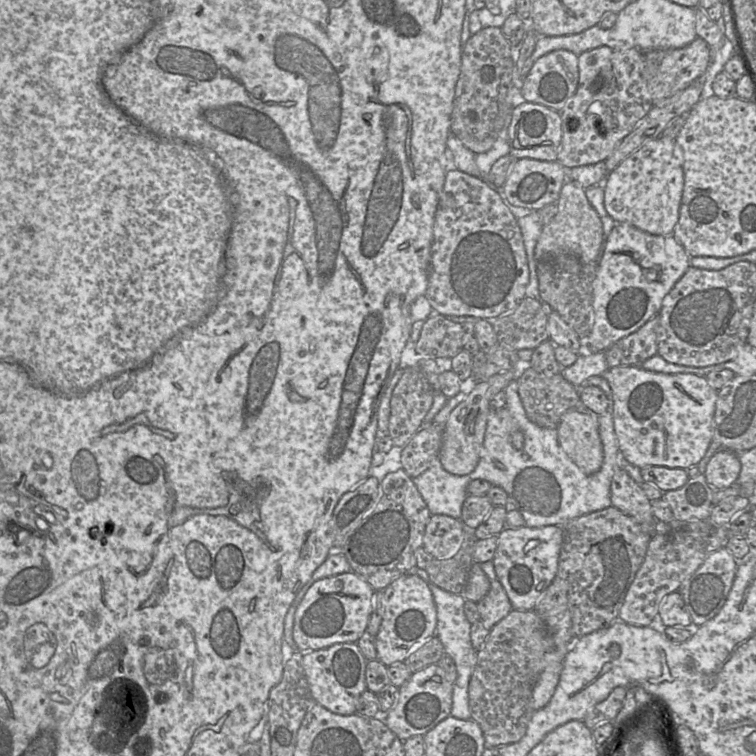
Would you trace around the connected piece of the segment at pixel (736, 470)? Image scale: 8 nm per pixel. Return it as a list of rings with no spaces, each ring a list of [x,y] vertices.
[[[719,451],[712,456],[704,476],[714,490],[735,485],[741,471],[741,462],[732,451]]]

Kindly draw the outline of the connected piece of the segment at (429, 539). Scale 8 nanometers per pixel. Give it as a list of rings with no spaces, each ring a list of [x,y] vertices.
[[[432,514],[425,528],[423,547],[436,559],[450,558],[459,550],[464,533],[464,523],[460,519]]]

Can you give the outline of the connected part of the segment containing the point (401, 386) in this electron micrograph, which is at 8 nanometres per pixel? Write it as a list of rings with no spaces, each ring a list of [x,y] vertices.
[[[419,365],[404,369],[393,390],[387,435],[394,446],[403,447],[422,426],[436,392]]]

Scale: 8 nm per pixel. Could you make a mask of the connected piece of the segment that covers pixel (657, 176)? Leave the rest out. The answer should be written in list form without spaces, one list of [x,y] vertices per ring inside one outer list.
[[[660,135],[643,143],[608,173],[604,206],[617,223],[628,223],[653,235],[672,235],[679,218],[683,185],[680,147],[675,139]]]

